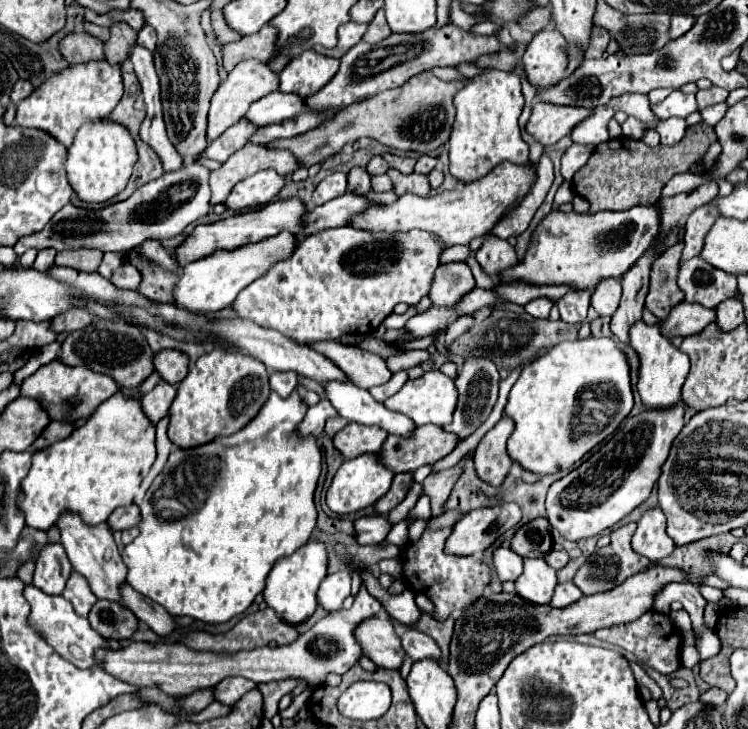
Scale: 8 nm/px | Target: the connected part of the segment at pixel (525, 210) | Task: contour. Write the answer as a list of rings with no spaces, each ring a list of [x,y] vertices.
[[[547,155],[541,157],[537,169],[535,169],[535,181],[529,189],[529,193],[525,195],[525,199],[521,201],[519,209],[513,211],[513,215],[509,215],[509,219],[505,221],[499,221],[490,231],[491,234],[501,238],[507,239],[511,235],[519,237],[531,223],[535,211],[541,207],[551,183],[553,183],[553,163]]]

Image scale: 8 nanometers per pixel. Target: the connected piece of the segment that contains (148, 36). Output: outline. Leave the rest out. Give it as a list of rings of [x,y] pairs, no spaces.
[[[145,25],[139,33],[137,33],[139,37],[137,37],[137,41],[143,45],[143,47],[147,47],[147,49],[155,49],[155,43],[157,43],[157,33],[153,31],[153,27],[151,25]]]

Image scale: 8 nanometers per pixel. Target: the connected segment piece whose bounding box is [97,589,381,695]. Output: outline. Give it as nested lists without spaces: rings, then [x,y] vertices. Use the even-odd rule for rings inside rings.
[[[359,589],[353,607],[341,609],[337,613],[325,615],[315,627],[311,627],[307,633],[299,635],[297,641],[289,645],[279,647],[257,647],[251,651],[237,651],[237,653],[213,653],[213,651],[195,651],[187,645],[149,645],[149,643],[131,643],[129,647],[123,647],[119,651],[97,651],[97,661],[101,669],[111,673],[113,677],[133,683],[135,687],[157,687],[165,691],[167,695],[191,695],[199,689],[215,687],[225,677],[241,675],[245,679],[261,683],[271,681],[283,681],[283,679],[301,679],[311,689],[325,683],[329,673],[343,675],[363,655],[363,649],[359,641],[355,639],[355,627],[363,623],[365,619],[377,617],[381,611],[381,605],[365,593],[365,589]]]

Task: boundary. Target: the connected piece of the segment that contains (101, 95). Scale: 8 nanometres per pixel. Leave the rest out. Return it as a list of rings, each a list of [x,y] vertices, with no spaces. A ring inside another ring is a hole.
[[[89,61],[85,65],[73,65],[61,71],[57,77],[45,81],[41,89],[35,89],[33,97],[27,97],[17,105],[15,125],[45,131],[69,149],[75,133],[87,123],[109,117],[121,97],[123,79],[119,65],[109,65],[107,61]]]

